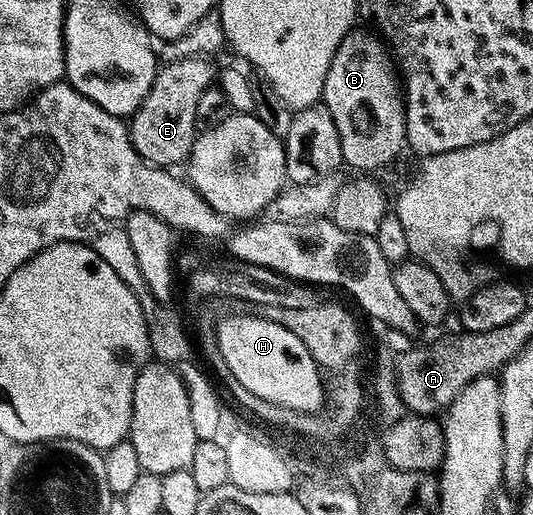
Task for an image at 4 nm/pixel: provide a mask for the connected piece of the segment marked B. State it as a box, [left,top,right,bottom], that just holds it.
[321,28,406,172]

